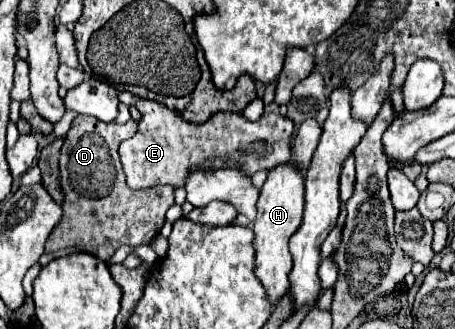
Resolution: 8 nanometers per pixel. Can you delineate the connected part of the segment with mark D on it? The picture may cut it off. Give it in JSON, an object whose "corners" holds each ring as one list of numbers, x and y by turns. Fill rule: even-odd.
{"corners":[[79,114,71,130,65,136,59,160,59,180,65,192,63,218,47,238,45,252,57,252,65,246,77,246,95,254,101,260,109,260,121,246,151,244,165,224,165,212,175,204,173,186,153,186,145,190,133,190,125,182,125,172,119,160,119,144,137,132,137,122,131,118,125,124,101,122,93,116]]}

